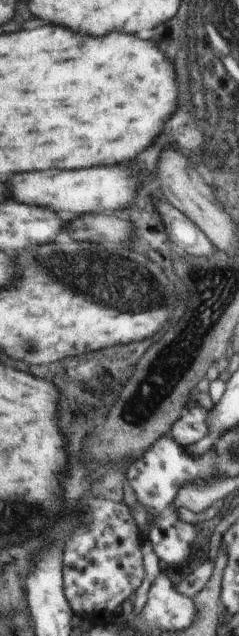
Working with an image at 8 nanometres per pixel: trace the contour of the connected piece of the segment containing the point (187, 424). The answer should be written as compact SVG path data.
M197 405L185 408L181 416L169 427L168 434L179 446L197 442L206 433L204 414L200 414Z

